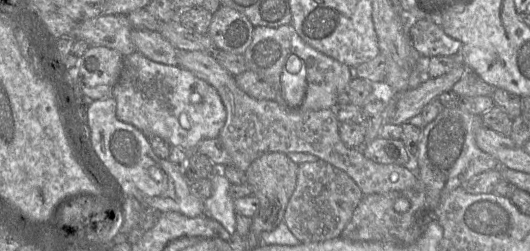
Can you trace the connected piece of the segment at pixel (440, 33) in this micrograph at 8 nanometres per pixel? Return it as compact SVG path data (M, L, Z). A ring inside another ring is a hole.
M421 19L413 23L409 30L413 48L420 57L458 57L461 42L448 36L440 25Z

